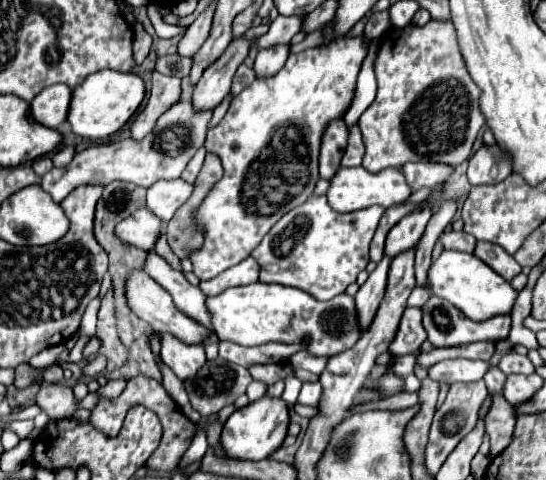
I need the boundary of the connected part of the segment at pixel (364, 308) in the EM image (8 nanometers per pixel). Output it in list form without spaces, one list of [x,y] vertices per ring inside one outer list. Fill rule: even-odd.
[[[383,256],[383,260],[377,264],[377,268],[369,274],[367,282],[355,294],[355,306],[357,306],[359,322],[363,324],[363,328],[367,328],[371,324],[371,320],[385,296],[389,264],[391,264],[391,260],[387,260],[387,256]]]

